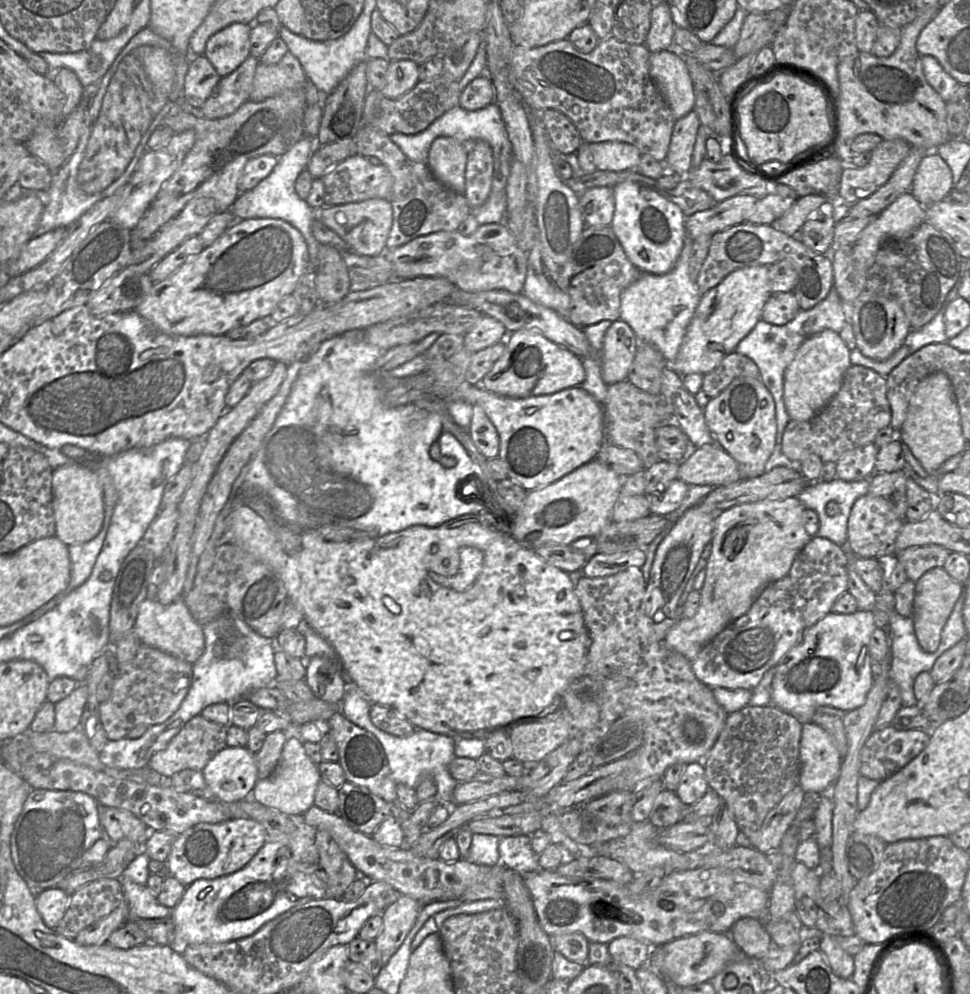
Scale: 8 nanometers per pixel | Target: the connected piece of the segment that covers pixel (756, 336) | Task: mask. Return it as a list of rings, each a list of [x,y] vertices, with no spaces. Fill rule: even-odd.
[[[832,287],[823,301],[811,309],[800,309],[796,317],[785,325],[773,325],[761,318],[735,348],[737,353],[747,356],[755,362],[760,372],[760,380],[774,398],[777,422],[776,444],[782,443],[784,430],[790,421],[783,399],[786,368],[793,361],[797,350],[806,339],[827,329],[839,333],[847,322],[851,323],[853,304],[843,303],[835,288]]]

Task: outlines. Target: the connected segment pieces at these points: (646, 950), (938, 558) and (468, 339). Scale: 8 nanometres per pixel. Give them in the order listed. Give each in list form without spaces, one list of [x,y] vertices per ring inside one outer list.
[[[621,936],[608,943],[612,961],[621,962],[634,970],[646,966],[652,952],[647,943],[628,936]]]
[[[930,544],[901,550],[893,557],[904,566],[908,580],[917,582],[929,570],[943,567],[950,553],[943,546]]]
[[[482,315],[481,319],[464,335],[464,347],[476,353],[506,340],[509,334],[501,322],[491,316]]]

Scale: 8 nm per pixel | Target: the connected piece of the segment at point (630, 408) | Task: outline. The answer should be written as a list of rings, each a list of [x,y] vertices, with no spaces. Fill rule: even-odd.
[[[628,380],[607,385],[604,404],[606,441],[618,447],[634,451],[645,469],[661,461],[656,446],[655,431],[659,426],[676,424],[673,409],[662,394],[649,394]]]

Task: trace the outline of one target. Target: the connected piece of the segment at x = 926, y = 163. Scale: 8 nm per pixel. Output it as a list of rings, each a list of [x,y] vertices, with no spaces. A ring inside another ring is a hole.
[[[930,151],[917,167],[909,192],[928,207],[945,199],[953,186],[951,169],[935,151]]]

